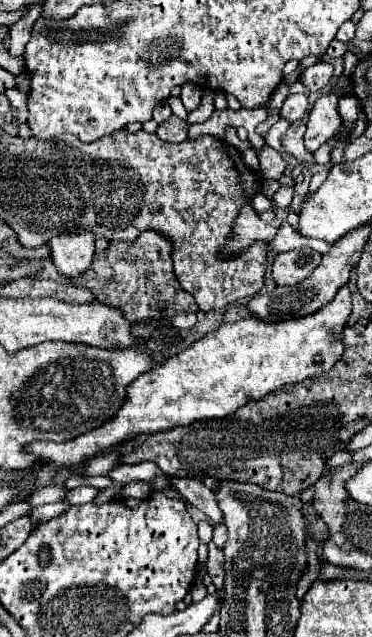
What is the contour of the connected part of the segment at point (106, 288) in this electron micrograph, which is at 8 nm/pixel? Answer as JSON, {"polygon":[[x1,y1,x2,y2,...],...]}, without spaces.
{"polygon":[[145,230,145,232,141,232,141,236,137,236,135,242,113,242,113,244,109,244,109,248,95,254,91,266,81,276,71,278,71,282,77,284,77,286,89,288,97,296,97,300,101,300,103,304,109,304,111,308,121,308,125,320,131,322,131,324,135,324,139,320,147,320,147,318,151,318,151,320,171,320,173,316,177,316,181,312,197,314,199,306,195,304,193,296,189,292,185,292,177,282,177,276,173,272,171,252,173,252,171,240,167,240,165,236,161,236,155,230]]}

